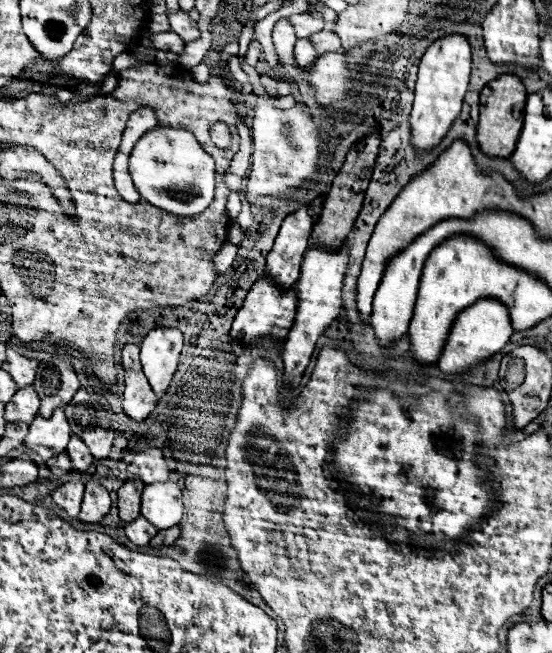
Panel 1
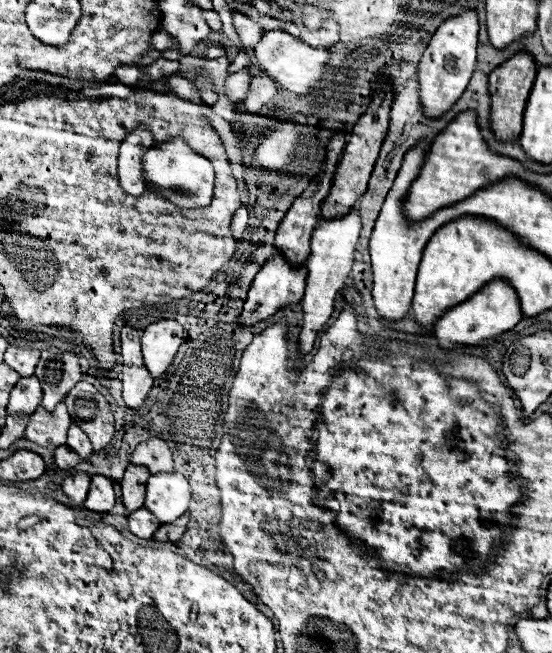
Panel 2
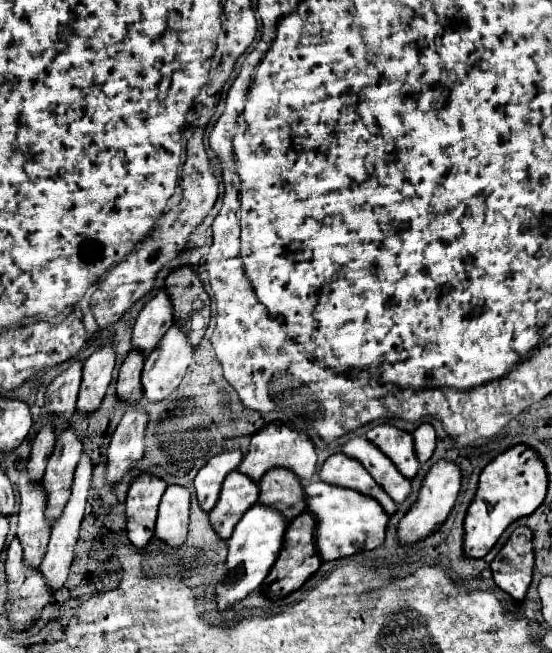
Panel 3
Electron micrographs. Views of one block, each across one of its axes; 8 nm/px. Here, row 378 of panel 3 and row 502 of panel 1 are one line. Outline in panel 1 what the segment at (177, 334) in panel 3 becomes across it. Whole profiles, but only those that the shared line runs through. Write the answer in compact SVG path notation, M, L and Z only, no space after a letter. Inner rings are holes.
M176 482L148 484L142 492L142 516L160 530L178 526L182 520L182 492Z

